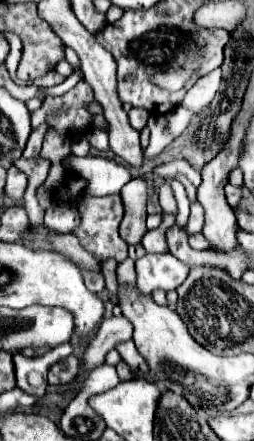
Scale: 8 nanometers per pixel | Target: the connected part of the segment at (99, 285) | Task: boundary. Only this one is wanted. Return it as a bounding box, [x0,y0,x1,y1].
[82,272,104,294]

